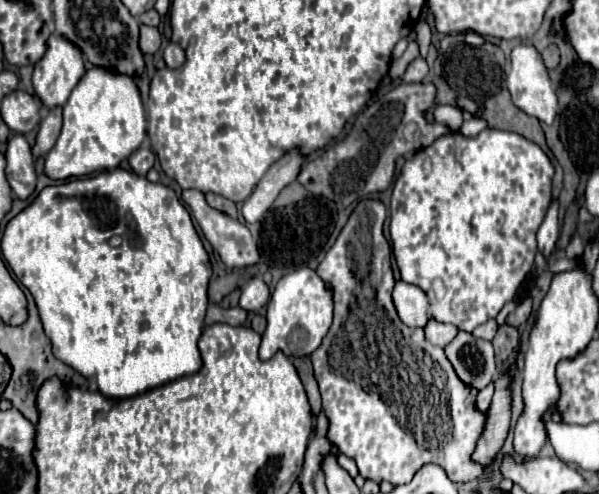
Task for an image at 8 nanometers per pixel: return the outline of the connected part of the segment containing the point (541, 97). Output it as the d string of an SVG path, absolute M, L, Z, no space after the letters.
M520 44L512 50L512 66L510 66L510 74L508 74L508 90L512 94L512 102L526 114L538 118L544 124L552 124L558 113L558 99L554 94L552 86L550 86L550 78L546 74L546 68L542 64L540 54L526 44Z

